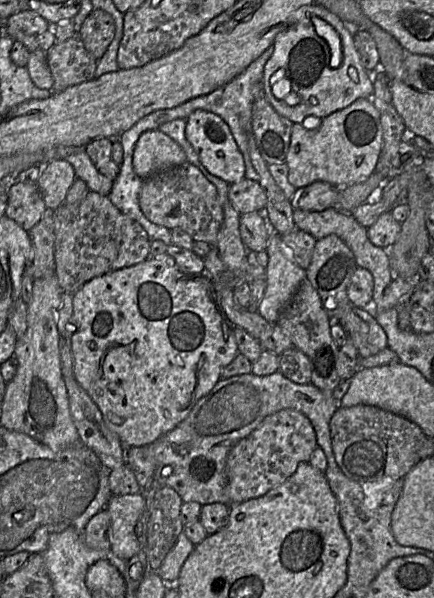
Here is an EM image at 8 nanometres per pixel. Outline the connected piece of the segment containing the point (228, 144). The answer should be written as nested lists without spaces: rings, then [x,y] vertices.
[[[196,110],[186,119],[185,136],[204,167],[214,176],[233,184],[245,178],[244,158],[226,122],[217,114]]]

